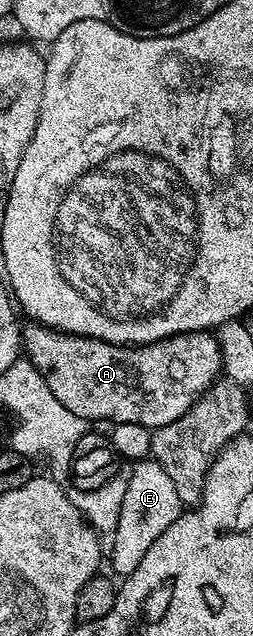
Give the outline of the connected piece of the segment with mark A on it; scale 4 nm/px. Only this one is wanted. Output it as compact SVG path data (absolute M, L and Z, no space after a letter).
M26 326L23 331L24 354L33 362L35 369L39 369L43 381L47 381L47 389L51 389L51 393L55 393L55 401L59 401L59 405L63 405L63 409L75 413L78 421L98 419L99 422L107 423L107 425L130 422L132 425L141 425L150 429L171 425L171 421L183 417L183 413L187 413L187 409L191 409L191 405L197 401L197 398L208 389L223 371L221 350L217 344L217 338L209 331L188 331L182 335L172 335L170 339L161 339L157 343L142 343L135 347L126 347L120 343L105 343L103 340L93 339L89 335L71 335L64 331L57 331L54 327L29 326L33 327L28 328Z

